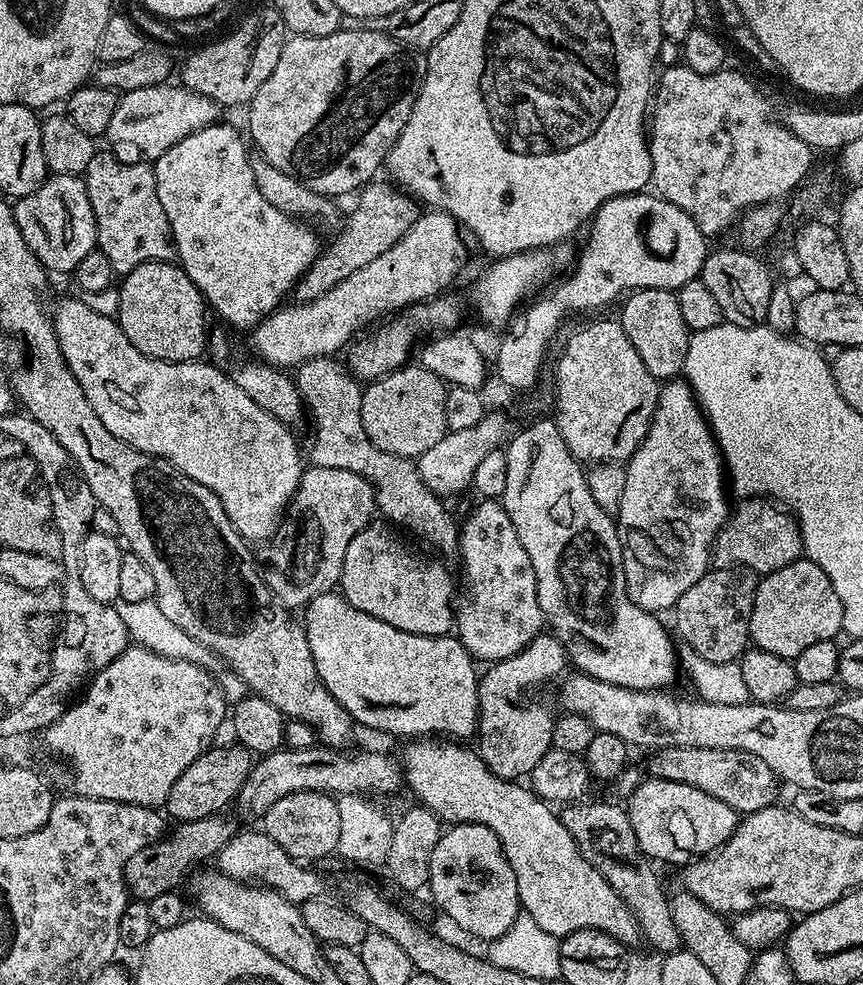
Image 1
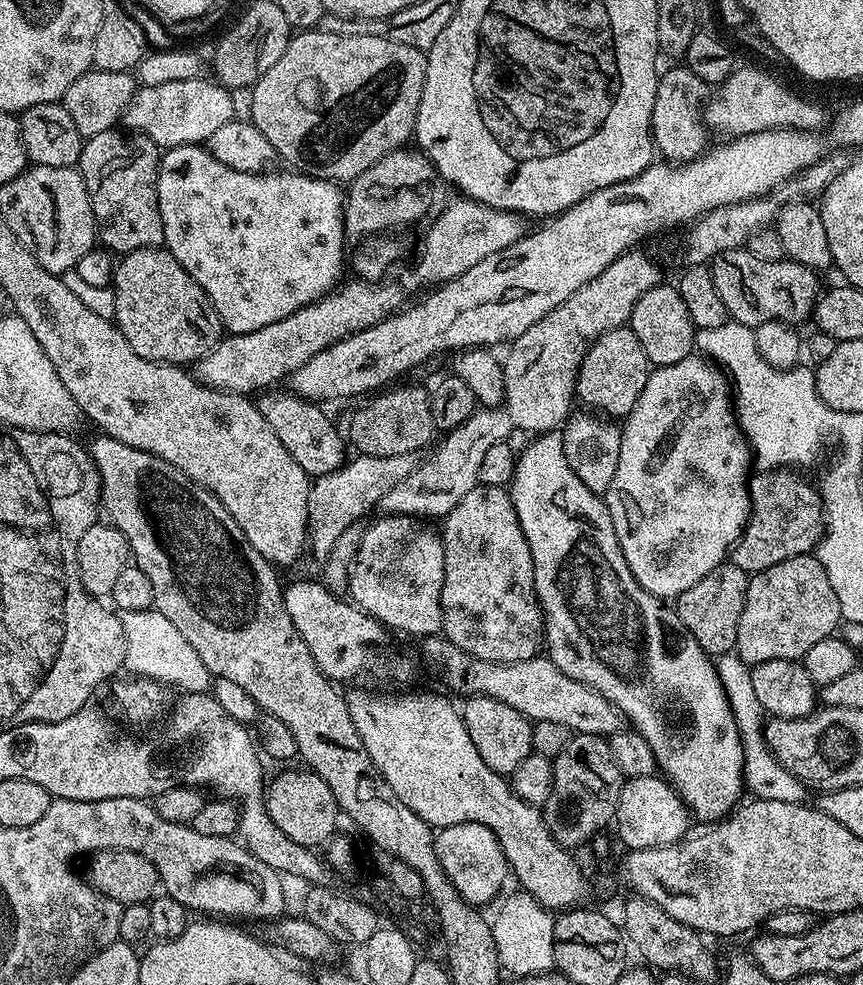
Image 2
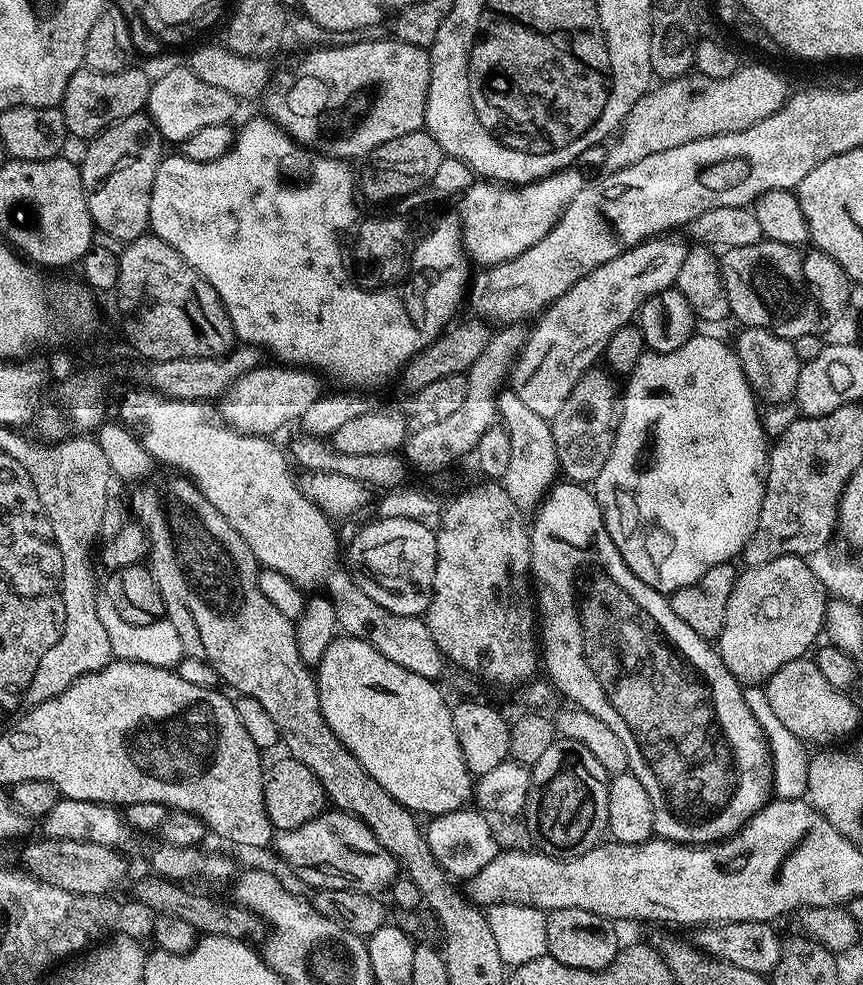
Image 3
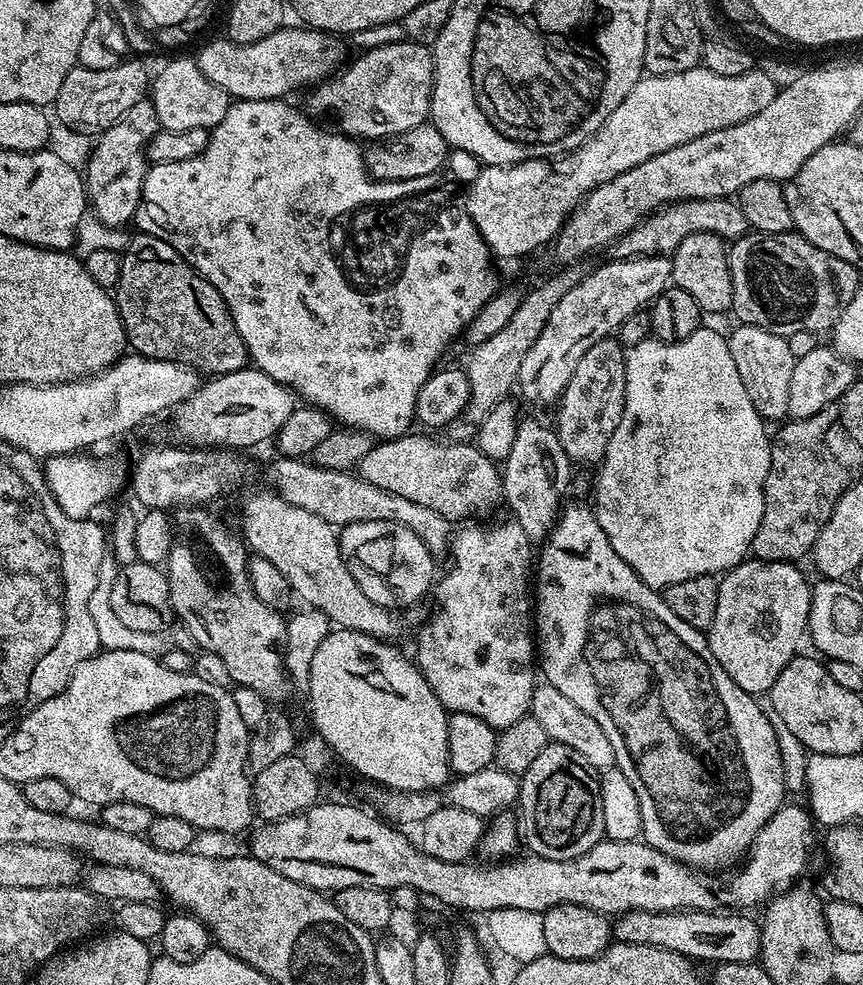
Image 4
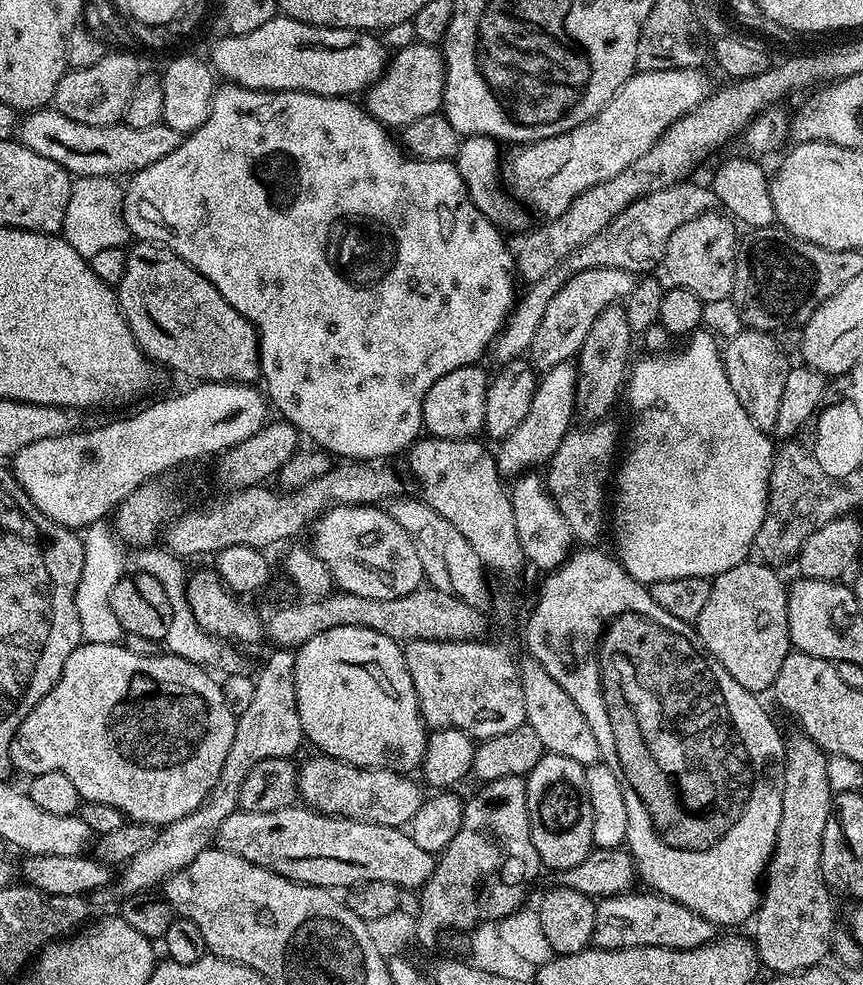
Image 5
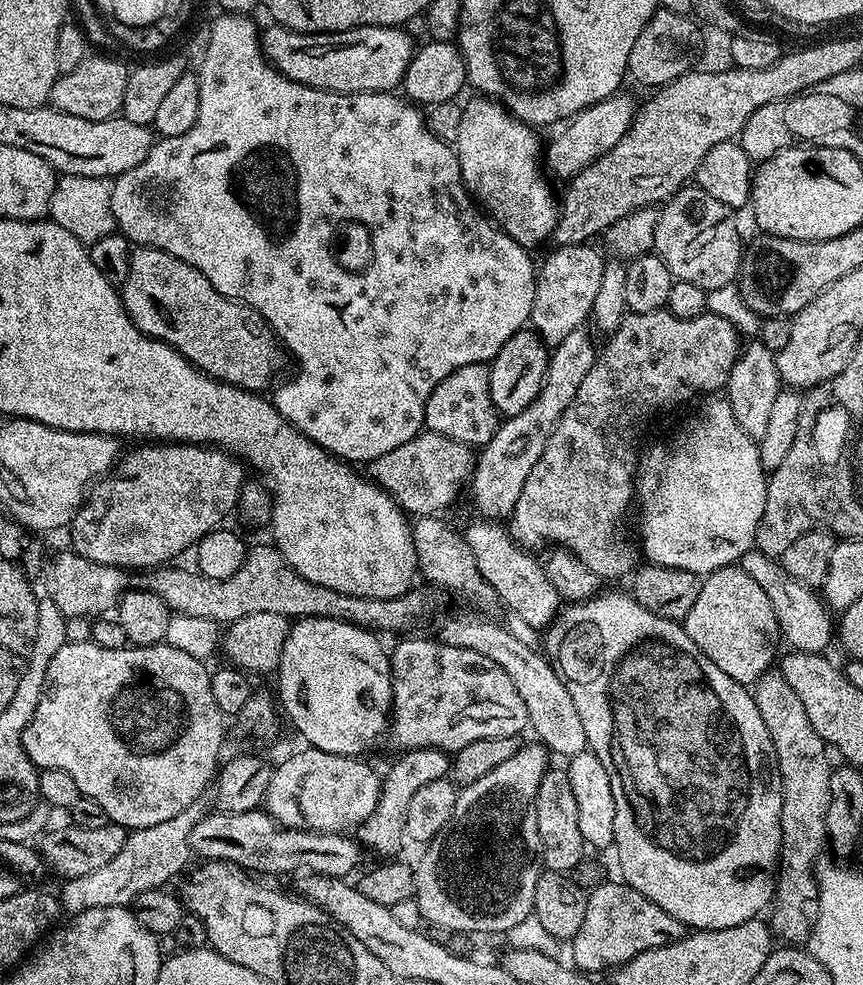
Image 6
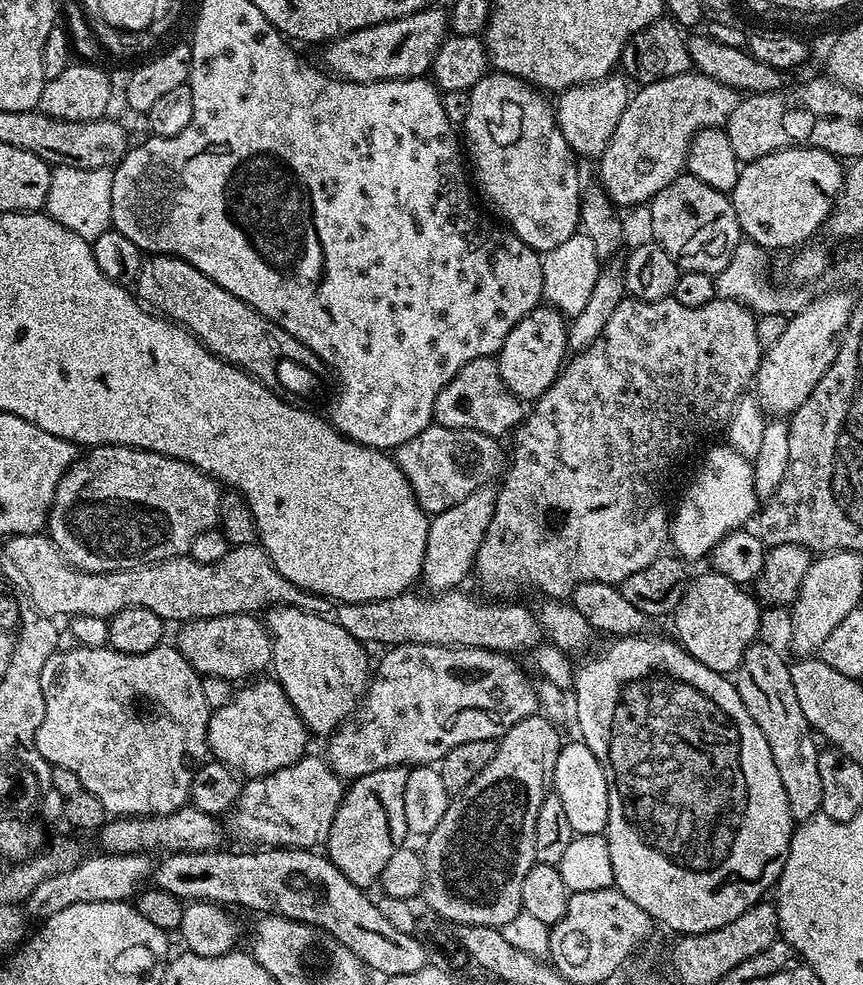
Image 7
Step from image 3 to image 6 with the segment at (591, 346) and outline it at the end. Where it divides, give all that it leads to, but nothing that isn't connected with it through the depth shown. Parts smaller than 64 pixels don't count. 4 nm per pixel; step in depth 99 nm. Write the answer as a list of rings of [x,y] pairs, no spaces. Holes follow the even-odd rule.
[[[591,243],[559,245],[545,258],[544,265],[539,265],[530,324],[549,346],[555,346],[566,334],[585,327],[591,317],[606,263],[605,257],[600,257],[592,247]]]

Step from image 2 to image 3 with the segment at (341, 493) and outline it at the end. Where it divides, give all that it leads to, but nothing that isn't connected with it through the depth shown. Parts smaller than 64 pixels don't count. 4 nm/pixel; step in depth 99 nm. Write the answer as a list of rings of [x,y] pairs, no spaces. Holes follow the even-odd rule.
[[[523,323],[510,324],[493,331],[490,342],[486,342],[486,350],[478,354],[478,362],[467,370],[468,385],[466,398],[455,414],[449,414],[443,422],[434,426],[419,426],[404,442],[402,456],[420,472],[436,472],[447,464],[452,464],[462,456],[475,453],[478,438],[486,434],[486,430],[494,427],[498,420],[496,395],[501,386],[509,379],[516,357],[524,349],[528,340],[529,329]]]

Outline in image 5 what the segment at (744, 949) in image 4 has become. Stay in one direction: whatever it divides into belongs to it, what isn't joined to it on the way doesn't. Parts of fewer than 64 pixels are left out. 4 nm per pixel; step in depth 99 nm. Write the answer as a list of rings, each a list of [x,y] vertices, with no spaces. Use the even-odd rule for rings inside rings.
[[[629,890],[618,896],[603,897],[596,904],[596,928],[592,939],[597,948],[637,948],[658,946],[690,950],[717,939],[718,928],[694,910],[668,896]]]

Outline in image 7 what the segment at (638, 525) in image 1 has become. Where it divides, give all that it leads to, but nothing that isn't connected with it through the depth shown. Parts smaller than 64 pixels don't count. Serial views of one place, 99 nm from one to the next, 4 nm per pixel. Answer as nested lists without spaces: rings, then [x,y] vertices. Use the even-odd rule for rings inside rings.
[[[721,442],[704,456],[700,469],[692,476],[680,505],[670,516],[670,544],[675,555],[685,561],[707,557],[732,532],[743,529],[744,524],[758,512],[758,497],[754,490],[752,461],[742,458],[727,443]]]

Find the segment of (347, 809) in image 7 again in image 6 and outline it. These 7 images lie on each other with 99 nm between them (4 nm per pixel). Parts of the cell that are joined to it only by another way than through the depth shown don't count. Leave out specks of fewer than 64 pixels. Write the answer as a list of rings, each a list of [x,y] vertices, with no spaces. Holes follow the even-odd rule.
[[[409,748],[401,756],[404,757],[388,773],[383,773],[378,806],[358,829],[359,843],[367,851],[369,848],[377,852],[380,858],[395,857],[392,855],[406,844],[406,810],[410,810],[410,798],[414,798],[414,790],[418,790],[418,786],[426,786],[426,782],[443,780],[450,772],[449,753],[441,748]]]

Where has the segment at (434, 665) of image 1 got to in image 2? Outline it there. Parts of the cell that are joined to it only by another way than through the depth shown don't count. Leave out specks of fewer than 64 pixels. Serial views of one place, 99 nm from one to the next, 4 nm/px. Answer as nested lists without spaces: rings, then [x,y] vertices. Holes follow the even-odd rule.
[[[319,579],[285,583],[282,591],[286,614],[290,614],[294,630],[302,634],[302,642],[310,646],[314,662],[318,662],[322,674],[329,680],[357,680],[360,683],[357,685],[360,686],[388,684],[391,680],[397,680],[400,684],[407,682],[412,664],[408,660],[400,660],[399,654],[392,652],[388,645],[389,633],[380,621],[367,612],[360,611],[355,604],[341,598],[337,593],[329,591]]]

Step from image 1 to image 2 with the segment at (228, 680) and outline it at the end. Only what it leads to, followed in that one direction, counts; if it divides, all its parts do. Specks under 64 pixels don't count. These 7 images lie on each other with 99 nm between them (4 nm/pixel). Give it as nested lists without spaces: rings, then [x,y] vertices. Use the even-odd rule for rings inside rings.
[[[147,608],[120,612],[119,618],[126,642],[124,668],[132,671],[129,673],[133,677],[145,676],[148,680],[158,680],[166,686],[177,684],[184,688],[180,690],[185,693],[207,693],[211,689],[214,679],[212,672],[206,670],[194,646],[186,642],[186,637],[180,633],[178,626],[174,626],[174,622],[170,622],[170,618],[166,618],[166,614]]]

